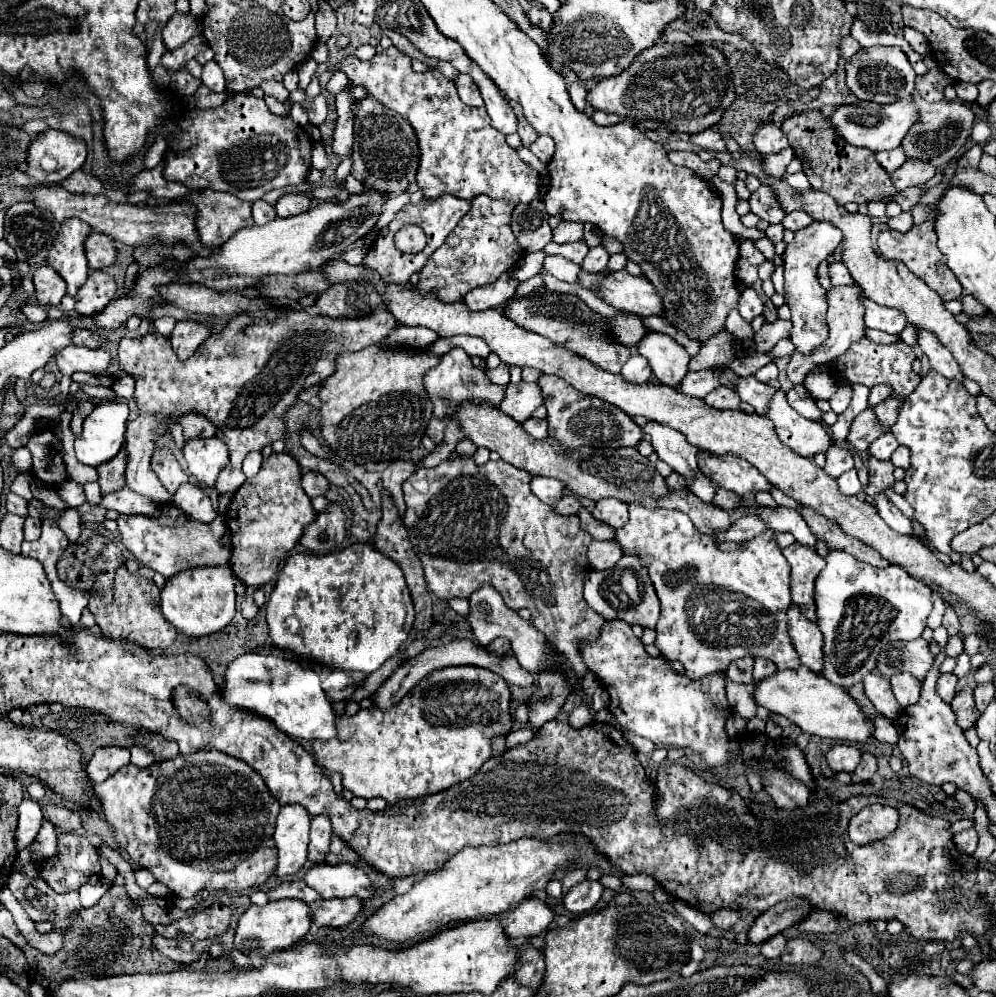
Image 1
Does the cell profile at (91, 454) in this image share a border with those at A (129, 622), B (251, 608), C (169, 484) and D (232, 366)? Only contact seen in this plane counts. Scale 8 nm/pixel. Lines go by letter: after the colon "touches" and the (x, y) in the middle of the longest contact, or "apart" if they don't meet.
A: apart
B: apart
C: apart
D: touches (125, 433)

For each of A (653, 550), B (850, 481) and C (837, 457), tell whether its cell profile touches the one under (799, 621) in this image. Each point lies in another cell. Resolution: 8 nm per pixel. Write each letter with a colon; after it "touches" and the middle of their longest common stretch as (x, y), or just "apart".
A: touches (790, 636)
B: apart
C: apart

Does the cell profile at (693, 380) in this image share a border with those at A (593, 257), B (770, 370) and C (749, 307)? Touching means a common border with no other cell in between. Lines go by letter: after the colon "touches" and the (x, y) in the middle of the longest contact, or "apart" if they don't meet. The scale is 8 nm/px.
A: apart
B: apart
C: apart

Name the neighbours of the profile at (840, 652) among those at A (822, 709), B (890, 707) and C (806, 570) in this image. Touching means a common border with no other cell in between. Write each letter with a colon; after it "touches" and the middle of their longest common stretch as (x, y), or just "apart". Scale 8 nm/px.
A: touches (832, 682)
B: touches (867, 672)
C: touches (814, 591)

